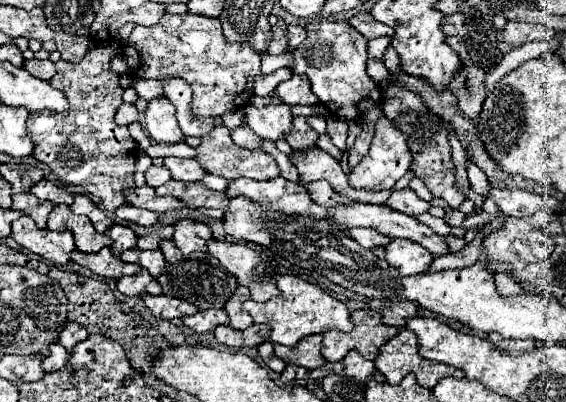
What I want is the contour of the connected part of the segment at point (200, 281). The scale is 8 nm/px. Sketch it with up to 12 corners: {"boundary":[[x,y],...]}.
{"boundary":[[162,240],[166,296],[224,308],[238,282],[208,252]]}

